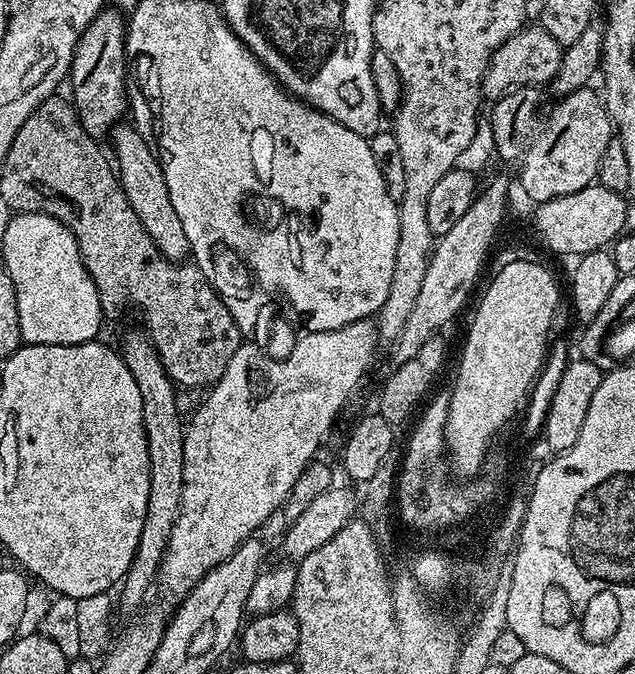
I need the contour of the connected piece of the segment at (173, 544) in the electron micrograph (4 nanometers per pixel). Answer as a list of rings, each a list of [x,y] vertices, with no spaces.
[[[371,319],[342,326],[342,330],[304,332],[294,350],[279,358],[257,344],[241,343],[222,378],[207,389],[186,424],[182,502],[158,573],[158,592],[160,588],[160,596],[166,603],[179,605],[211,568],[226,562],[243,540],[253,539],[259,533],[256,531],[283,509],[294,482],[298,482],[302,470],[313,463],[315,456],[312,455],[331,430],[336,415],[367,374],[376,344],[378,333]]]

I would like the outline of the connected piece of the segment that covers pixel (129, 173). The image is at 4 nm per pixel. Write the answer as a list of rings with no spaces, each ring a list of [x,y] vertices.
[[[128,122],[116,125],[115,136],[114,168],[134,214],[138,214],[138,222],[142,222],[146,234],[150,234],[154,246],[158,246],[158,250],[165,258],[173,262],[187,261],[192,247],[186,238],[186,230],[182,230],[182,222],[170,202],[170,189],[166,187],[166,174],[162,174],[160,159],[156,157],[151,143],[145,140],[142,133]]]

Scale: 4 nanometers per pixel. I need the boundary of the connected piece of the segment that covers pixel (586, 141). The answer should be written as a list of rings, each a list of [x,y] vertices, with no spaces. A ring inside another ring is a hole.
[[[591,87],[579,88],[577,92],[557,99],[548,112],[540,133],[525,150],[525,160],[520,164],[520,188],[542,205],[559,196],[569,196],[588,187],[598,177],[598,166],[606,146],[614,138],[614,125],[604,101],[592,93]]]

